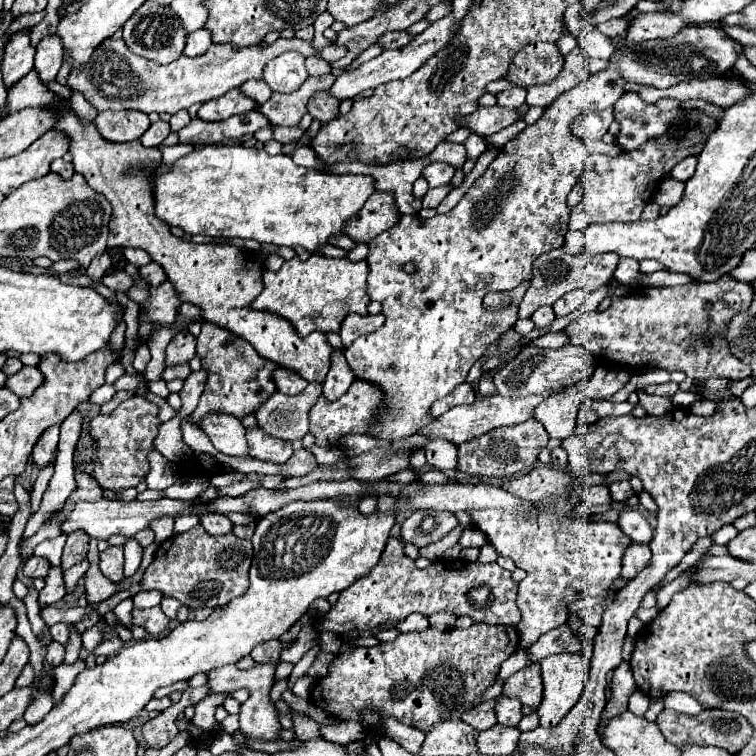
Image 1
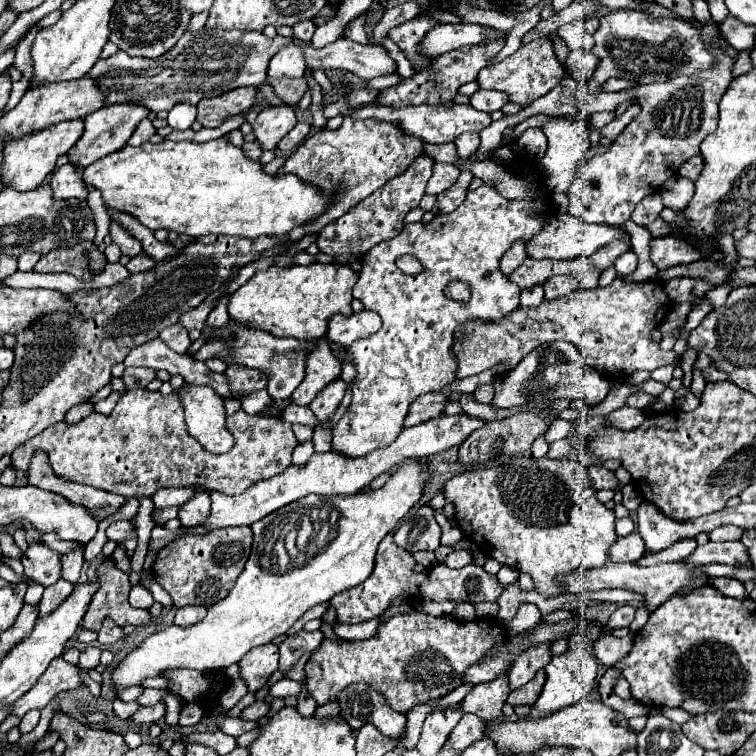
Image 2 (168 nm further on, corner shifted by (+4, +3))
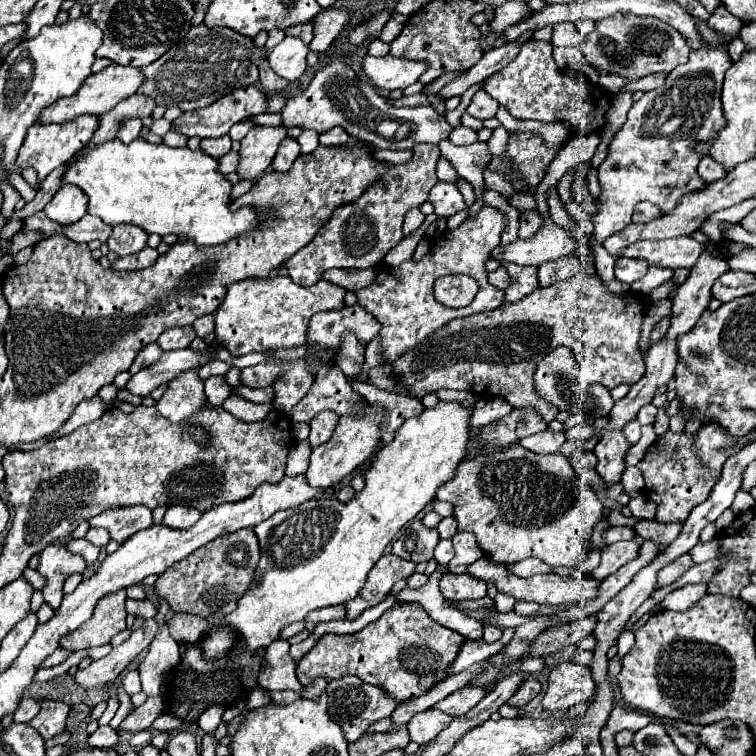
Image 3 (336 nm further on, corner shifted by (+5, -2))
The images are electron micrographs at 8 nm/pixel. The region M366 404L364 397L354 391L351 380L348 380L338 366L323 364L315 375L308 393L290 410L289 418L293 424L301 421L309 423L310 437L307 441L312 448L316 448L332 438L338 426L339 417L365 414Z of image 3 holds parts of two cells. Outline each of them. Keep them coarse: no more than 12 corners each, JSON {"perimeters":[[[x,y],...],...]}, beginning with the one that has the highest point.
{"perimeters":[[[323,364],[290,410],[293,424],[324,411],[365,414],[366,404],[338,366]],[[332,411],[313,418],[308,440],[312,448],[332,438],[339,418]]]}

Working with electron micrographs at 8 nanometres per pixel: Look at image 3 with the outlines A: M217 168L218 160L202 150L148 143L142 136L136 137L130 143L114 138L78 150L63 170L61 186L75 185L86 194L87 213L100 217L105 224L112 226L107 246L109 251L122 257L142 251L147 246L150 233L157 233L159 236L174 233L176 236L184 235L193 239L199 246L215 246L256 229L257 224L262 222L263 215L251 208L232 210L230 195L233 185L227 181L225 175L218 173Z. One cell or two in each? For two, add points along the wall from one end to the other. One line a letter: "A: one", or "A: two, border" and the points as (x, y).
A: two, border (112, 228), (116, 224), (131, 223), (140, 226), (148, 234)

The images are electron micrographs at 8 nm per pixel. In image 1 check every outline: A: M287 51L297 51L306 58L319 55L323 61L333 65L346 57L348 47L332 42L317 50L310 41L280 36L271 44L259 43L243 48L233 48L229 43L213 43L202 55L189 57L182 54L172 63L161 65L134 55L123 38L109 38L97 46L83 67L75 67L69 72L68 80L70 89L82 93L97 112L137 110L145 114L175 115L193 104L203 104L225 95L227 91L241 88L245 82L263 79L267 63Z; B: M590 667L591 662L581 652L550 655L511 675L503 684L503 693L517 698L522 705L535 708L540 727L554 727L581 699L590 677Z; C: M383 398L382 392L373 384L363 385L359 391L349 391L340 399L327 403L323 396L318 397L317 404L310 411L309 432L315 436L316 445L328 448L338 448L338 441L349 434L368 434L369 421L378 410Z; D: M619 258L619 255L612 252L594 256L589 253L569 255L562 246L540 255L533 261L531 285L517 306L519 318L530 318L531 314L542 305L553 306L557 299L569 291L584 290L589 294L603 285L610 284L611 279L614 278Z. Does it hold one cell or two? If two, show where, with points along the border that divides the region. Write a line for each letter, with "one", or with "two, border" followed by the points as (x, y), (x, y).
A: one
B: two, border (540, 663), (543, 688), (541, 701), (536, 710)
C: one
D: one

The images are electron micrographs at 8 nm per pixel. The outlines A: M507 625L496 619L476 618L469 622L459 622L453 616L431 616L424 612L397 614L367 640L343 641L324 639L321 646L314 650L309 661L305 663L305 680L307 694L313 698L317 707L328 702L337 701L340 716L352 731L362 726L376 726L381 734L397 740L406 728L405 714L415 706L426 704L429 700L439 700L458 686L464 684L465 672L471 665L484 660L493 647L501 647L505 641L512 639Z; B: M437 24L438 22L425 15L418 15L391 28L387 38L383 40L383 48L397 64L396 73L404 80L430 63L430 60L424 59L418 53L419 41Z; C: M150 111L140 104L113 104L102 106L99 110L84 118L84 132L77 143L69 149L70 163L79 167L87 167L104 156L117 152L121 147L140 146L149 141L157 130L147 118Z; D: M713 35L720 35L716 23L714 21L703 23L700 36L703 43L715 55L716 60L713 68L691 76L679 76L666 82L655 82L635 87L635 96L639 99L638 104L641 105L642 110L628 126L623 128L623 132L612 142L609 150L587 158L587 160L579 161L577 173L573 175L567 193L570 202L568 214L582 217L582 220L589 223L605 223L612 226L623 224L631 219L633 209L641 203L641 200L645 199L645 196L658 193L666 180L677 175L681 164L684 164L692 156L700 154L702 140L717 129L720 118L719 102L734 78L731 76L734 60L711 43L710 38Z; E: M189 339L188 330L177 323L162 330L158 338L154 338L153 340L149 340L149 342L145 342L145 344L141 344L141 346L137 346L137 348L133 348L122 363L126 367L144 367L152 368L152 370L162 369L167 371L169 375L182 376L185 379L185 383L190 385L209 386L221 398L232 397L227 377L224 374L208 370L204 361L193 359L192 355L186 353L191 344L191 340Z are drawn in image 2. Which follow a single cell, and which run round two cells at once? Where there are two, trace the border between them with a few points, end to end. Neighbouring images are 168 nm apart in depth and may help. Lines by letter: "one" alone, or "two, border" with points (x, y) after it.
A: two, border (336, 700), (338, 694), (350, 683), (364, 682), (375, 689), (389, 706), (404, 715)
B: two, border (388, 35), (411, 62), (412, 68), (415, 71)
C: two, border (146, 118), (134, 128), (128, 138), (128, 144)
D: one
E: two, border (158, 338), (171, 349), (179, 353), (186, 353)

